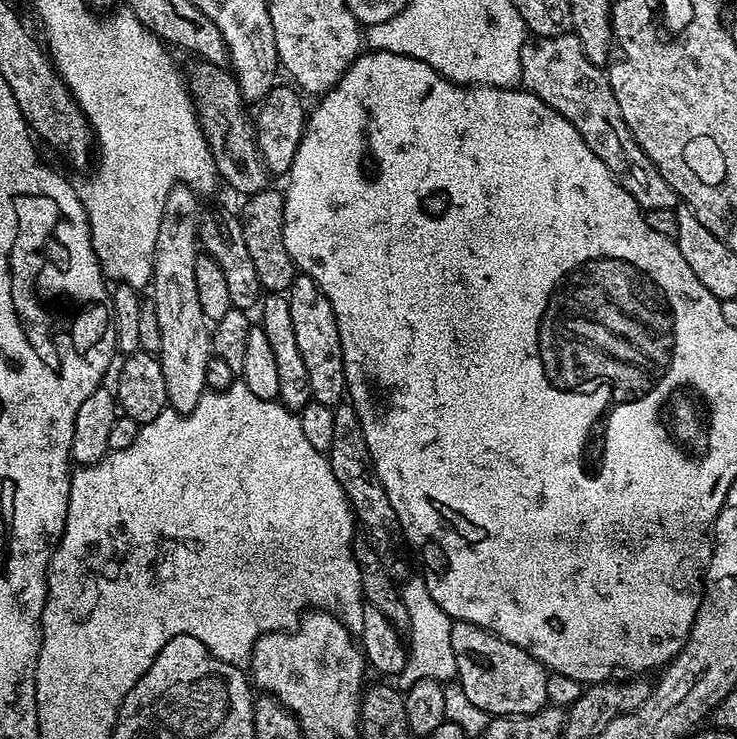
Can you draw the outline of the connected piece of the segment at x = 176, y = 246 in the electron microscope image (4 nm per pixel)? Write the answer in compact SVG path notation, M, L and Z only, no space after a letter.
M180 182L171 188L164 203L162 222L156 239L154 275L150 298L156 303L162 342L158 359L166 378L166 394L171 407L187 414L198 406L206 389L206 362L210 355L210 324L198 306L198 286L194 283L194 262L198 255L198 221L201 219L197 193Z

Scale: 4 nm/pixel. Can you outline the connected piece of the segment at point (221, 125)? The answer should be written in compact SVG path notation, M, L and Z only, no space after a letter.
M201 58L193 60L195 61L189 66L188 72L186 68L188 94L195 103L196 115L200 117L200 129L204 132L204 136L212 148L212 157L216 159L216 170L219 179L223 181L223 183L225 180L234 191L241 192L241 197L247 198L258 194L262 189L269 187L270 173L266 162L262 158L262 154L258 150L256 126L250 112L248 116L247 110L244 109L244 107L246 107L246 101L240 93L238 82L227 67L211 64Z

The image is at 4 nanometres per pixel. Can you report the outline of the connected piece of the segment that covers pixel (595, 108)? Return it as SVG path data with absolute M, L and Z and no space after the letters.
M574 34L567 36L537 36L525 39L522 46L522 74L520 84L527 91L535 94L546 106L553 108L558 114L562 114L577 128L590 150L602 158L602 162L611 170L616 181L632 195L641 208L645 210L662 210L663 208L675 208L678 197L670 182L662 178L662 174L654 166L654 162L644 151L636 145L636 139L630 134L626 122L622 118L622 110L618 110L618 98L614 98L614 90L608 81L608 73L605 69L594 66L590 58L586 58L582 42Z

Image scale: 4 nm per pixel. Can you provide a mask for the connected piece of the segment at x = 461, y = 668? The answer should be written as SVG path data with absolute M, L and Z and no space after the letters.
M466 620L453 623L450 646L454 646L456 674L462 690L489 717L532 715L549 703L546 692L549 673L524 648Z

